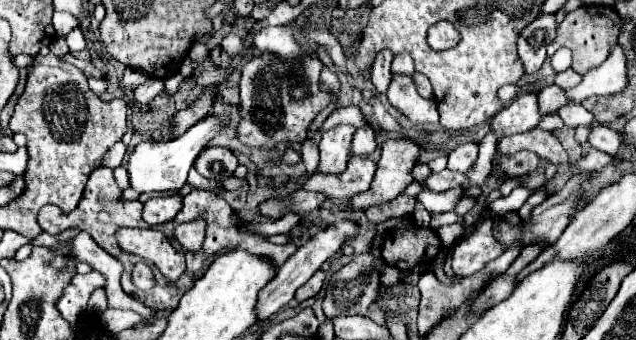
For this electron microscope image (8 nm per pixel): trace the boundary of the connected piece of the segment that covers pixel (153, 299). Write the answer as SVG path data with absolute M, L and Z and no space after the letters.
M148 263L148 265L154 269L156 287L144 293L142 303L148 305L148 307L154 307L154 309L174 309L174 307L178 305L178 301L180 301L180 297L184 295L186 289L184 289L184 287L182 287L182 289L174 287L174 283L166 281L164 275L162 275L152 263Z

